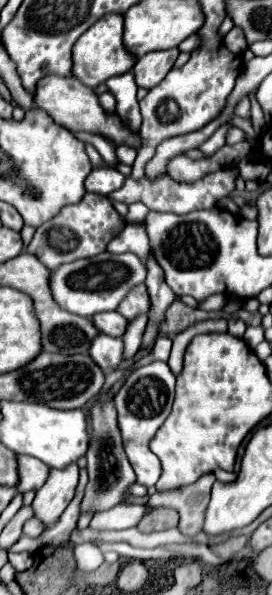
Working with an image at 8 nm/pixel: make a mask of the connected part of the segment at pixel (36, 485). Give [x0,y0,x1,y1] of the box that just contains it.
[16,455,48,493]

